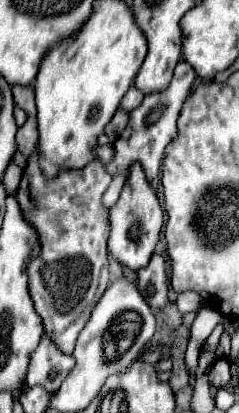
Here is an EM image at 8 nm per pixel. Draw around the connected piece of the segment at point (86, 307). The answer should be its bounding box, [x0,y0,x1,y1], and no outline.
[17,154,111,356]

